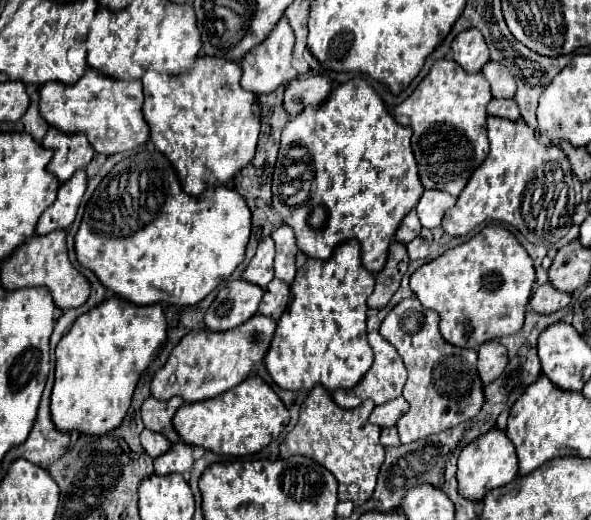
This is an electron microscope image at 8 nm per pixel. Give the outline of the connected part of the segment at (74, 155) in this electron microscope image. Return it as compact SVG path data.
M49 128L41 144L53 150L49 170L59 178L59 182L69 180L75 170L85 168L95 154L95 150L91 150L91 144L83 132L67 134L67 132Z

